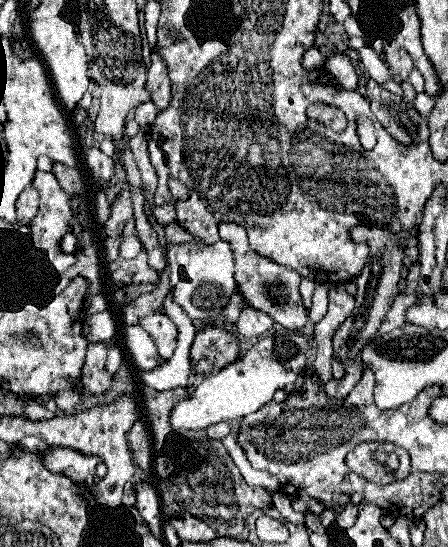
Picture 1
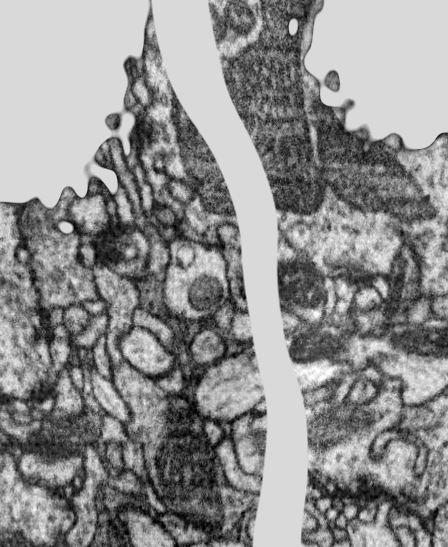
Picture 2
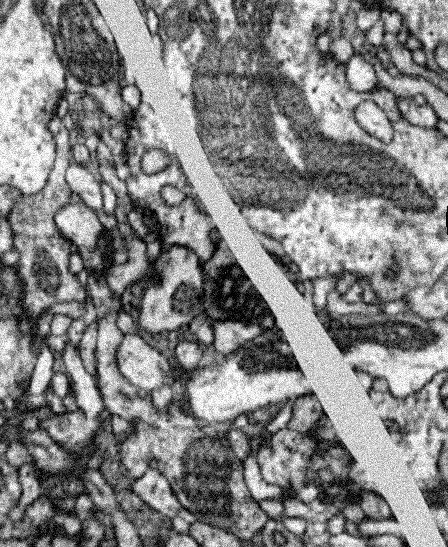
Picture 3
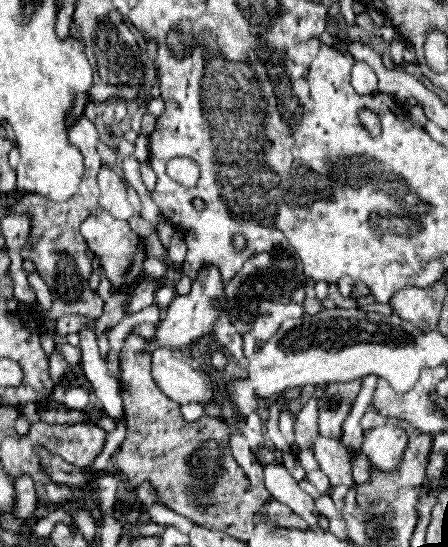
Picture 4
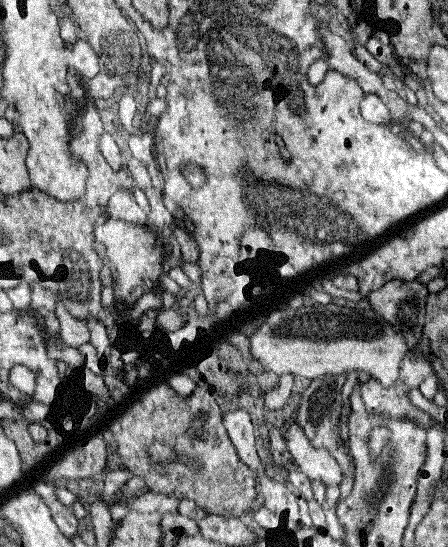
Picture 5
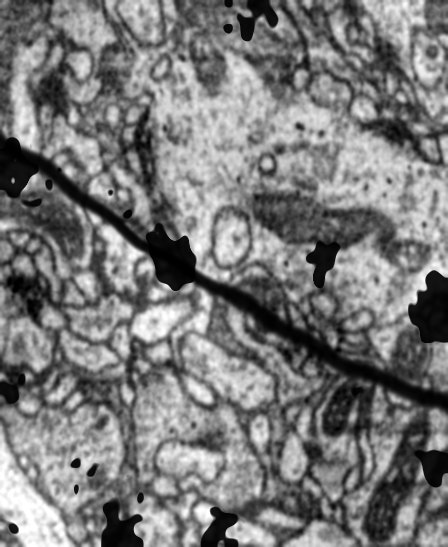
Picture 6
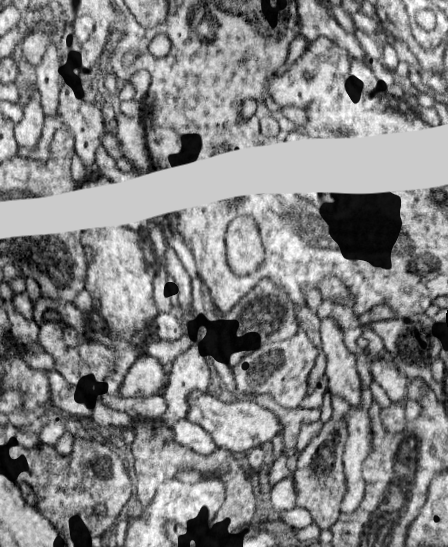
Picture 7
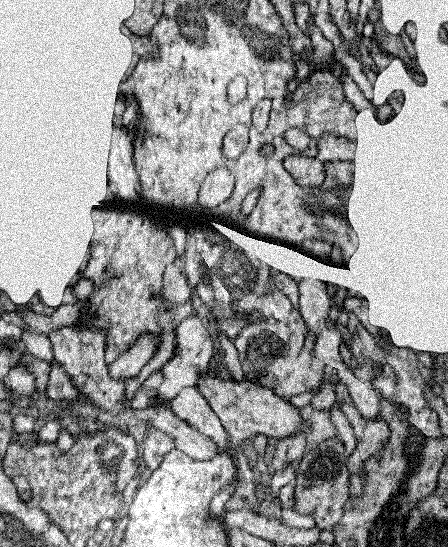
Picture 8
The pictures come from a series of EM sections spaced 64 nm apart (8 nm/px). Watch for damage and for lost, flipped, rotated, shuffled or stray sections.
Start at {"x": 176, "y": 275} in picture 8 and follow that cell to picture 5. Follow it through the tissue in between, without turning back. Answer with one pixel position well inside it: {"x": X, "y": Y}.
{"x": 170, "y": 320}

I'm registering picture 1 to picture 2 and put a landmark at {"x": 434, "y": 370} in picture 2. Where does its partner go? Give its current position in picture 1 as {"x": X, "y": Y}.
{"x": 402, "y": 377}

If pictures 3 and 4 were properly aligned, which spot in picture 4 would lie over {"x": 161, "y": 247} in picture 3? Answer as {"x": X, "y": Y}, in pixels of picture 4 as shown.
{"x": 189, "y": 254}

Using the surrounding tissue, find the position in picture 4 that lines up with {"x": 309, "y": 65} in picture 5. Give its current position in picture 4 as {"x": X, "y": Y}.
{"x": 300, "y": 68}

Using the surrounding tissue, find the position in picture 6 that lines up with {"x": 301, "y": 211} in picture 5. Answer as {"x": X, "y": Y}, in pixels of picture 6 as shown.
{"x": 279, "y": 210}

